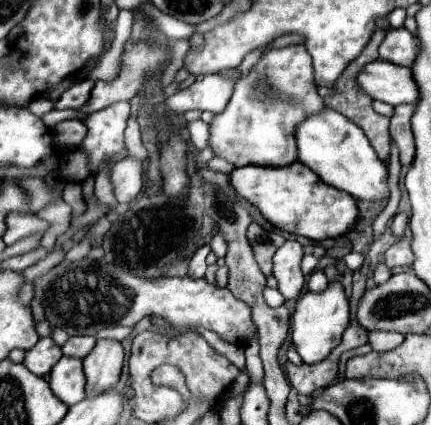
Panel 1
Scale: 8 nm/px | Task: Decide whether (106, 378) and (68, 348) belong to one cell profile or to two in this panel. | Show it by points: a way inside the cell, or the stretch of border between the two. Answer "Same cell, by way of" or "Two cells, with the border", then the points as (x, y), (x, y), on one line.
Two cells, with the border (83, 359), (86, 358), (86, 356), (88, 356), (88, 354), (94, 349), (97, 340)

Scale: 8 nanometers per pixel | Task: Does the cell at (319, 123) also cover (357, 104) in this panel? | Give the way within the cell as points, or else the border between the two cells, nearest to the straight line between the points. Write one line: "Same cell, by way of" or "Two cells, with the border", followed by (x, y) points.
Two cells, with the border (327, 108), (340, 112), (348, 120), (362, 128), (376, 154), (381, 159), (385, 159)

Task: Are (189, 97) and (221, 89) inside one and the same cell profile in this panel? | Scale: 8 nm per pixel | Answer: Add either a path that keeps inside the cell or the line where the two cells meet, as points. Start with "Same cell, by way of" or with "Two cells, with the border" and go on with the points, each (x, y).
Same cell, by way of (191, 105)

